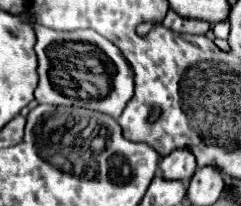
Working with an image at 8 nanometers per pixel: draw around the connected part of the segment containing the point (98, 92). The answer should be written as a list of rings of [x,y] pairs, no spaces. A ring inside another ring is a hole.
[[[42,25],[34,27],[36,33],[36,57],[38,57],[38,87],[34,99],[48,105],[84,107],[100,111],[118,119],[134,95],[134,73],[108,39],[92,29],[78,31],[54,31]]]

